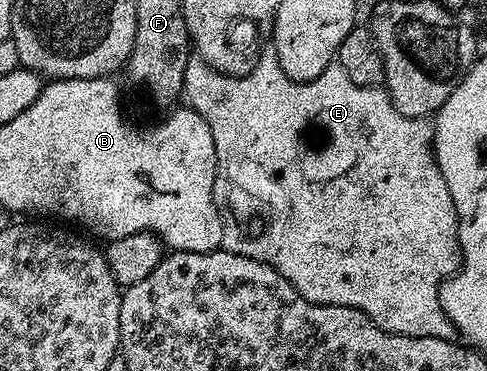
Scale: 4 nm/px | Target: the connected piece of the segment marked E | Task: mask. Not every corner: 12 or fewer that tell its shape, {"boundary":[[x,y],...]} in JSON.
{"boundary":[[277,55],[182,95],[225,250],[310,303],[455,338],[429,118]]}

